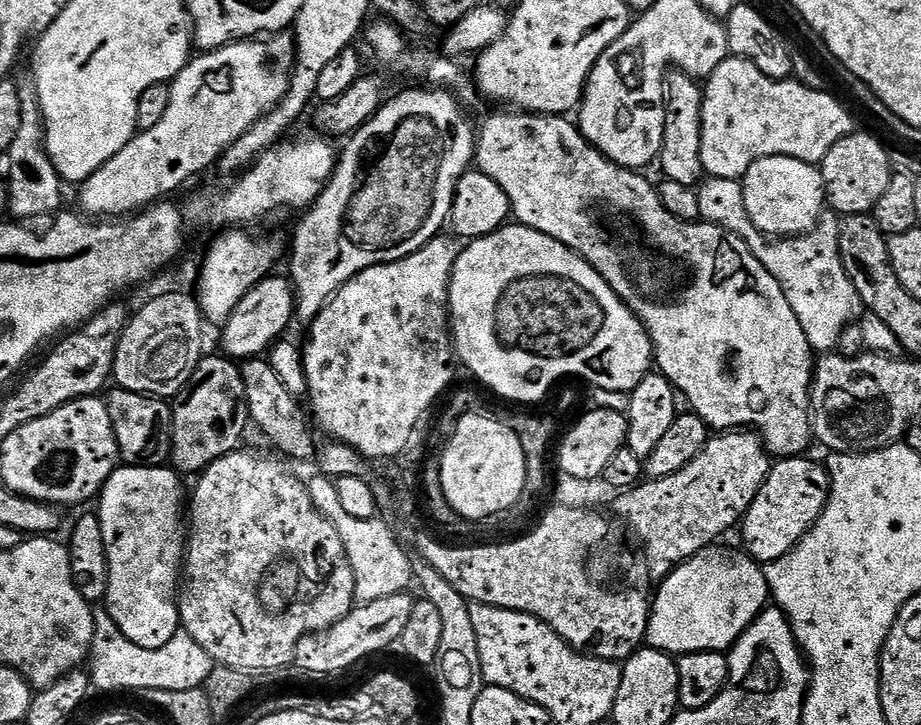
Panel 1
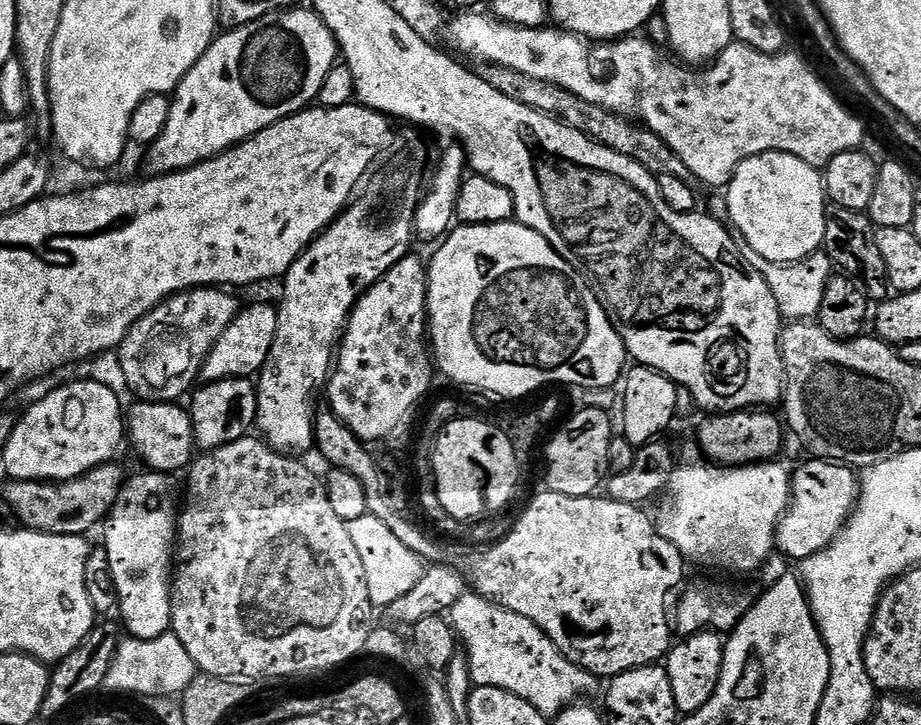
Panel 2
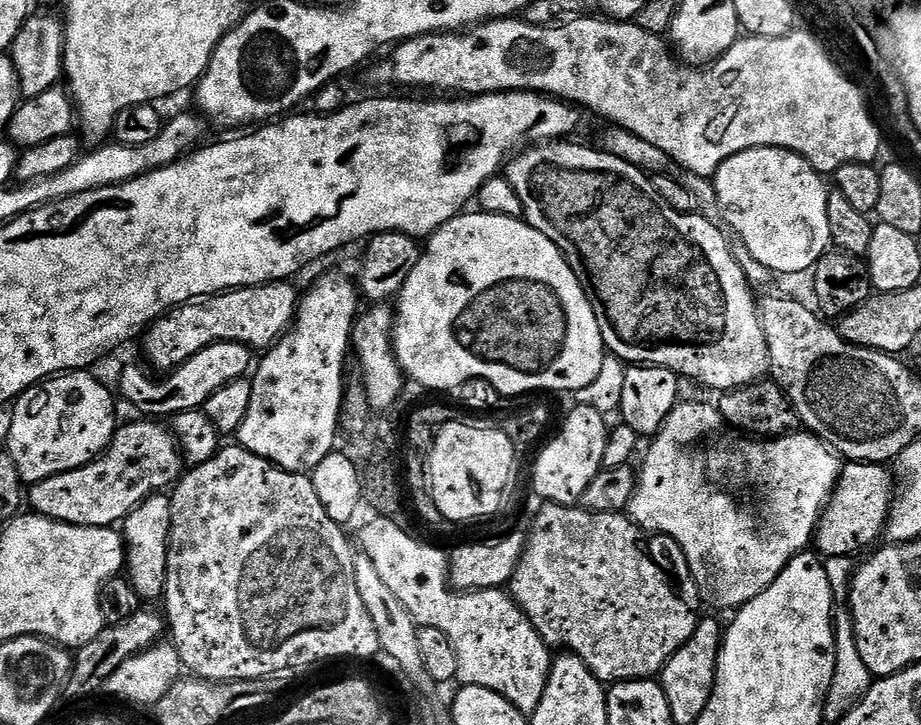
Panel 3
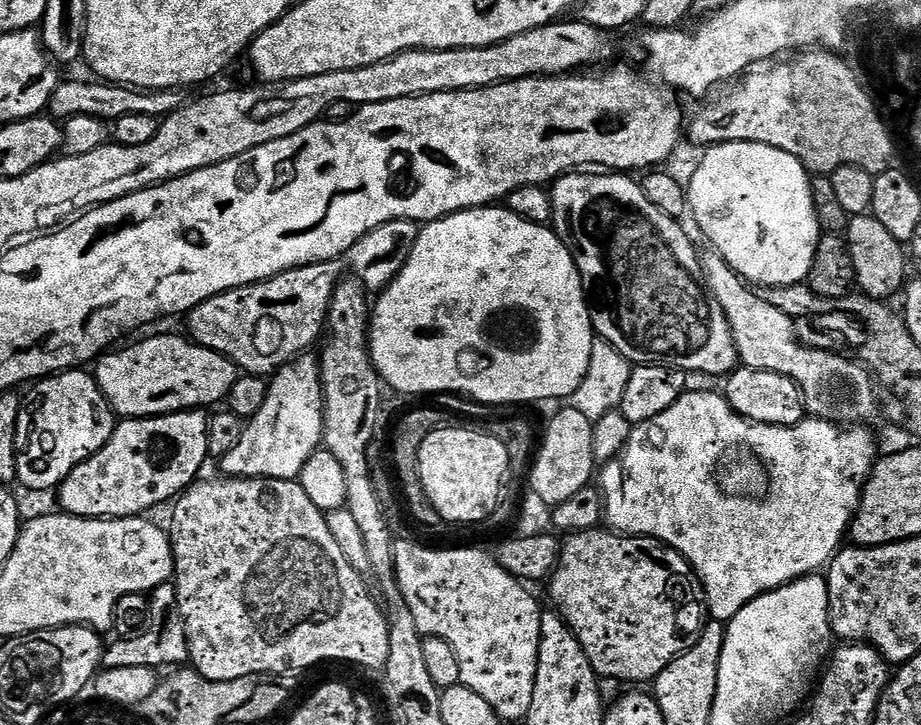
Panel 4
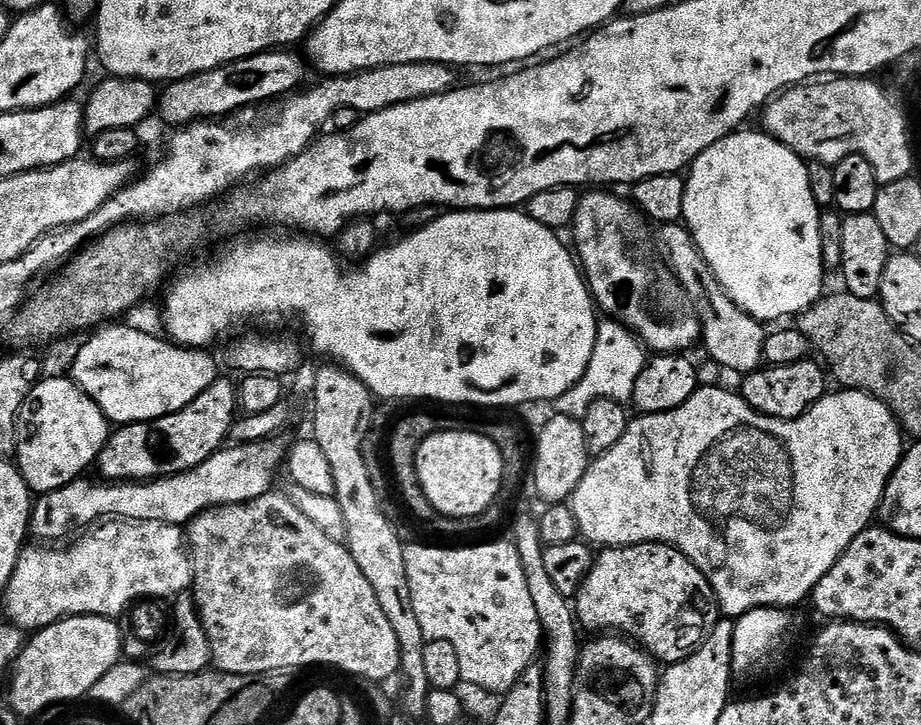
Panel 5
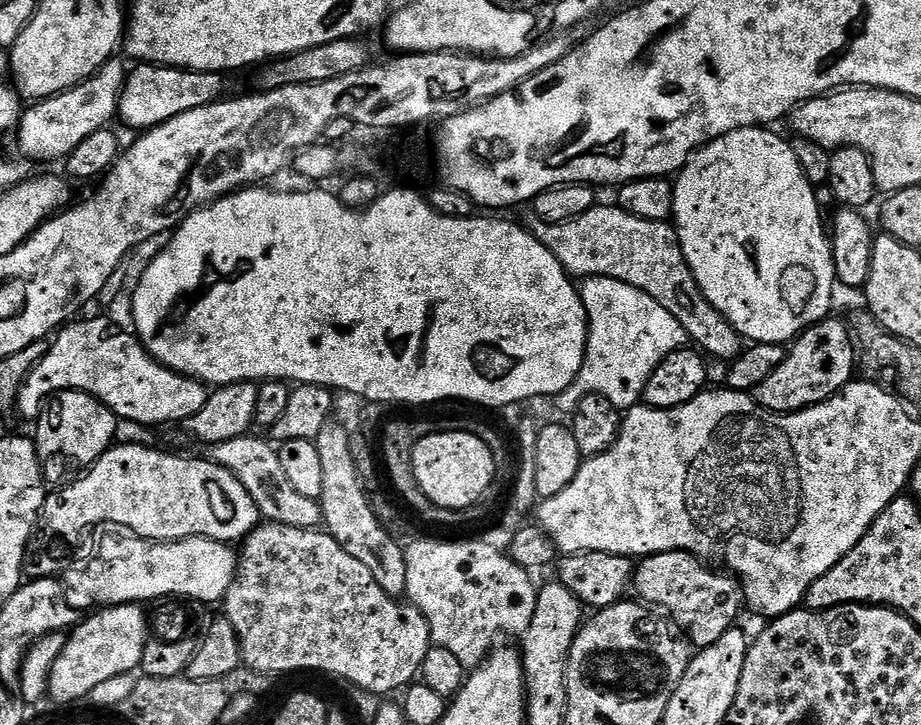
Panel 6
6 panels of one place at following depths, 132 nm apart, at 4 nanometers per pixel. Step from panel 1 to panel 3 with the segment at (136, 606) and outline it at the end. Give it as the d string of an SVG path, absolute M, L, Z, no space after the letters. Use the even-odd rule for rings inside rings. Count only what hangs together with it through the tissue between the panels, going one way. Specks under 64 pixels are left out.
M153 494L122 521L122 535L126 545L126 576L141 601L159 601L164 594L168 573L168 539L172 529L172 502L167 495Z

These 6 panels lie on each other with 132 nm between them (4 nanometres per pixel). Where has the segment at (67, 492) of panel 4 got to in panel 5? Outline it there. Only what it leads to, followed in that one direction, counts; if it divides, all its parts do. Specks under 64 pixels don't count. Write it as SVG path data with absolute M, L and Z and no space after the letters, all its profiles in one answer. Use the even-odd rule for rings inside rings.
M217 378L190 406L181 412L163 416L157 420L147 420L141 424L125 424L117 427L108 437L108 443L100 452L98 469L105 481L108 482L147 482L159 480L165 476L177 476L183 472L205 464L208 459L221 448L225 447L229 439L232 426L238 419L238 388L235 383L224 378Z

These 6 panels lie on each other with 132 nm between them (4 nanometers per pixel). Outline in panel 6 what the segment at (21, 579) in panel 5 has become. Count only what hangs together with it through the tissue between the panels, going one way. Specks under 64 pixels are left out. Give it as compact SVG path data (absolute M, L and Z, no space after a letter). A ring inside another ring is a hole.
M116 534L113 540L104 540L100 549L85 562L81 568L72 566L63 573L62 583L64 597L70 606L77 610L99 610L113 608L115 604L139 604L144 600L155 602L163 600L165 596L183 598L185 601L197 600L200 604L219 605L225 593L236 577L238 556L231 552L229 545L222 540L211 540L205 536L191 536L185 540L144 540L141 536L131 534Z

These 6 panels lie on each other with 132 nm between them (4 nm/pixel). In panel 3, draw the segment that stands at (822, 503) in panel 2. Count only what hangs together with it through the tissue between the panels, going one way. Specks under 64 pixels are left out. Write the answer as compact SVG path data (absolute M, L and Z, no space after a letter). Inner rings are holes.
M848 462L841 467L840 478L836 481L836 488L832 491L832 499L824 505L820 513L820 521L816 524L816 535L814 537L814 548L821 557L846 556L855 557L855 552L863 548L871 549L879 536L883 537L888 523L888 512L892 508L894 499L894 476L885 465L861 464L859 462Z

